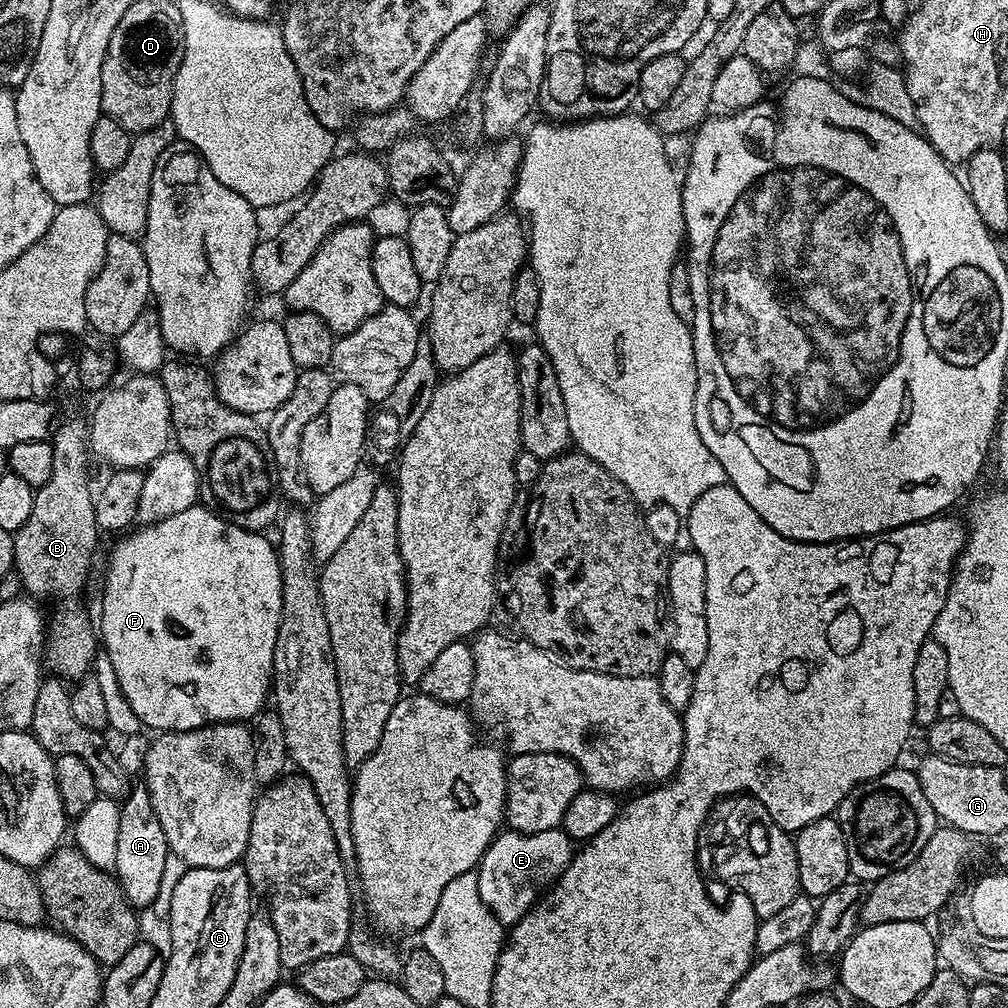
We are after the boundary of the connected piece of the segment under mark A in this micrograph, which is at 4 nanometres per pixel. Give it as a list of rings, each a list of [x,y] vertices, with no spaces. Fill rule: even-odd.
[[[129,787],[120,804],[118,818],[118,858],[114,869],[115,879],[128,903],[137,910],[147,909],[158,898],[158,886],[162,882],[162,870],[170,855],[166,834],[162,834],[162,822],[154,814],[147,787]]]

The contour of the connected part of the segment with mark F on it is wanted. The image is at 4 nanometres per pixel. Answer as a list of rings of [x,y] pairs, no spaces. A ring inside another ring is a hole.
[[[203,506],[187,508],[167,516],[157,524],[137,527],[128,535],[123,537],[125,540],[113,550],[108,560],[108,573],[104,576],[104,597],[100,600],[98,636],[102,641],[102,651],[110,658],[110,666],[114,666],[114,674],[118,674],[118,686],[122,686],[126,702],[130,702],[130,710],[138,714],[145,729],[157,728],[155,731],[160,734],[189,732],[195,728],[205,728],[208,724],[248,722],[258,717],[265,707],[264,699],[270,696],[274,646],[278,642],[278,626],[282,618],[280,557],[273,541],[271,544],[267,535],[229,524],[224,517]]]

